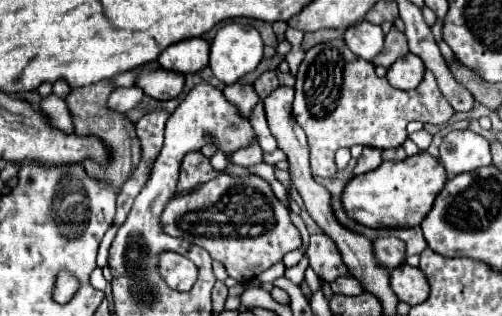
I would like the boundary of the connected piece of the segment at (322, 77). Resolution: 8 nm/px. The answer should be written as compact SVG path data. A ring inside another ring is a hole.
M333 39L305 53L297 73L293 113L309 139L313 176L334 177L337 173L335 153L339 147L359 143L375 149L395 149L405 143L405 127L409 121L441 125L447 123L455 111L443 97L431 71L425 71L419 87L401 91L391 87L387 79L379 79L375 67L355 57L343 39Z

